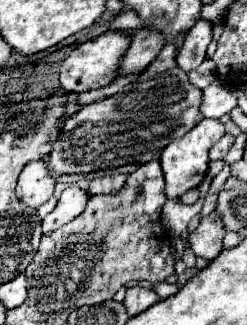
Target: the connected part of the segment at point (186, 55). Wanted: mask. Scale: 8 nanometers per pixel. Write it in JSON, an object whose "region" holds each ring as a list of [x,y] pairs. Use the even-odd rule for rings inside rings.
{"region":[[[199,19],[195,23],[195,27],[187,33],[185,43],[179,49],[179,53],[177,53],[177,65],[183,71],[195,69],[205,59],[207,45],[211,43],[211,29],[213,29],[213,23],[211,21]]]}

